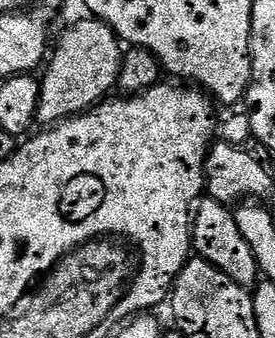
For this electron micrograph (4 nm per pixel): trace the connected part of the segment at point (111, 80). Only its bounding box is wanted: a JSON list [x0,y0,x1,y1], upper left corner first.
[38,19,123,126]

